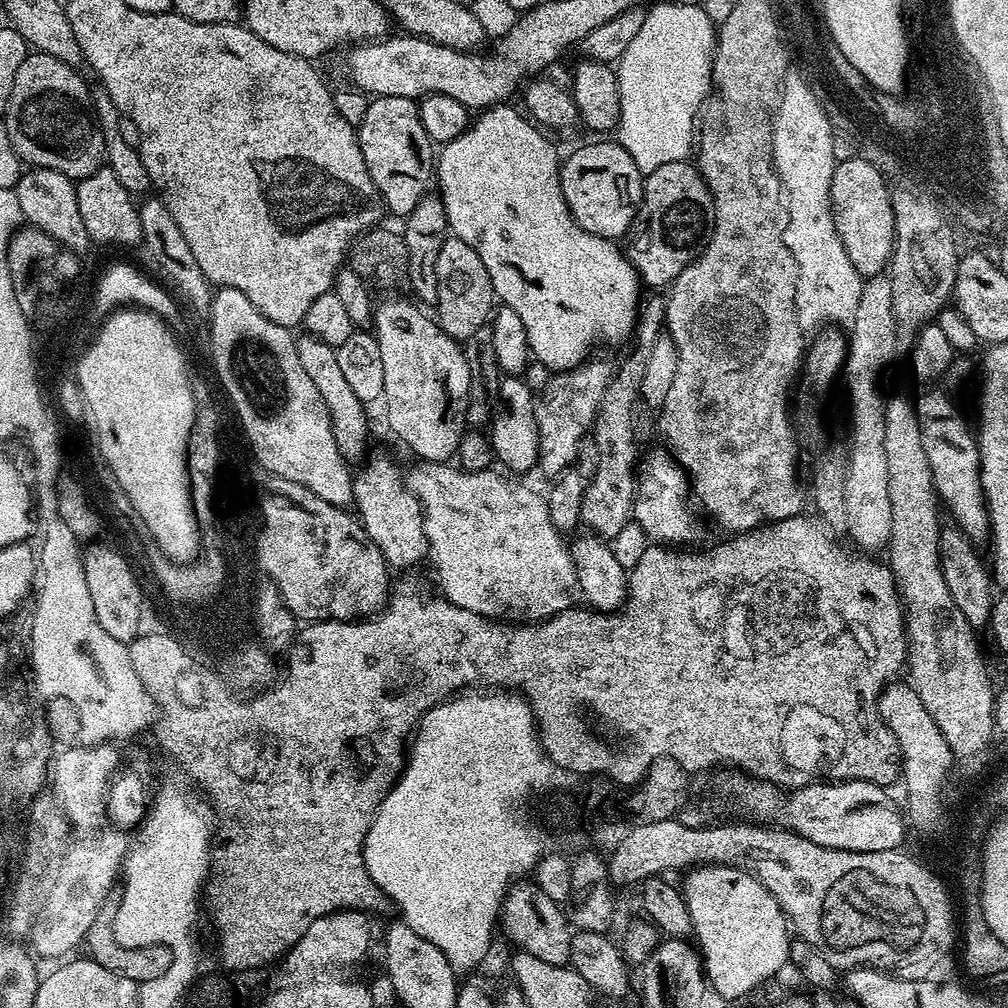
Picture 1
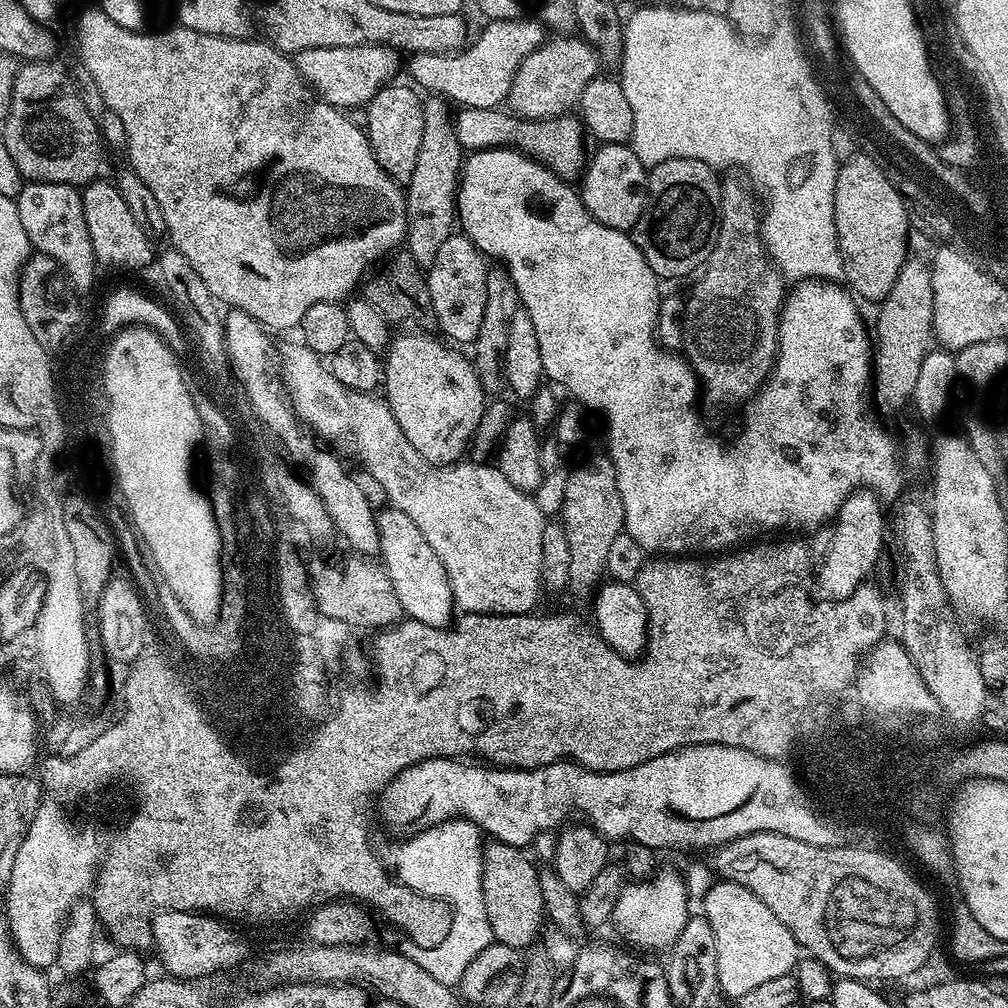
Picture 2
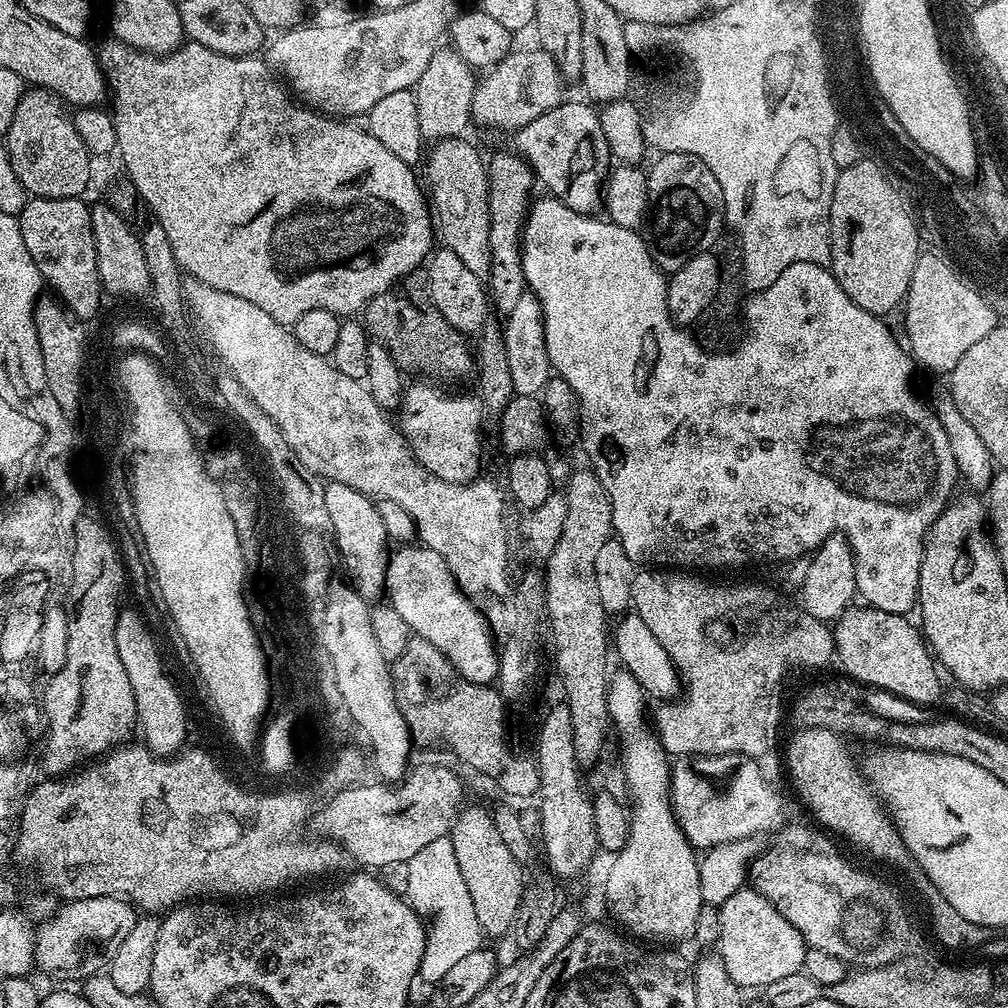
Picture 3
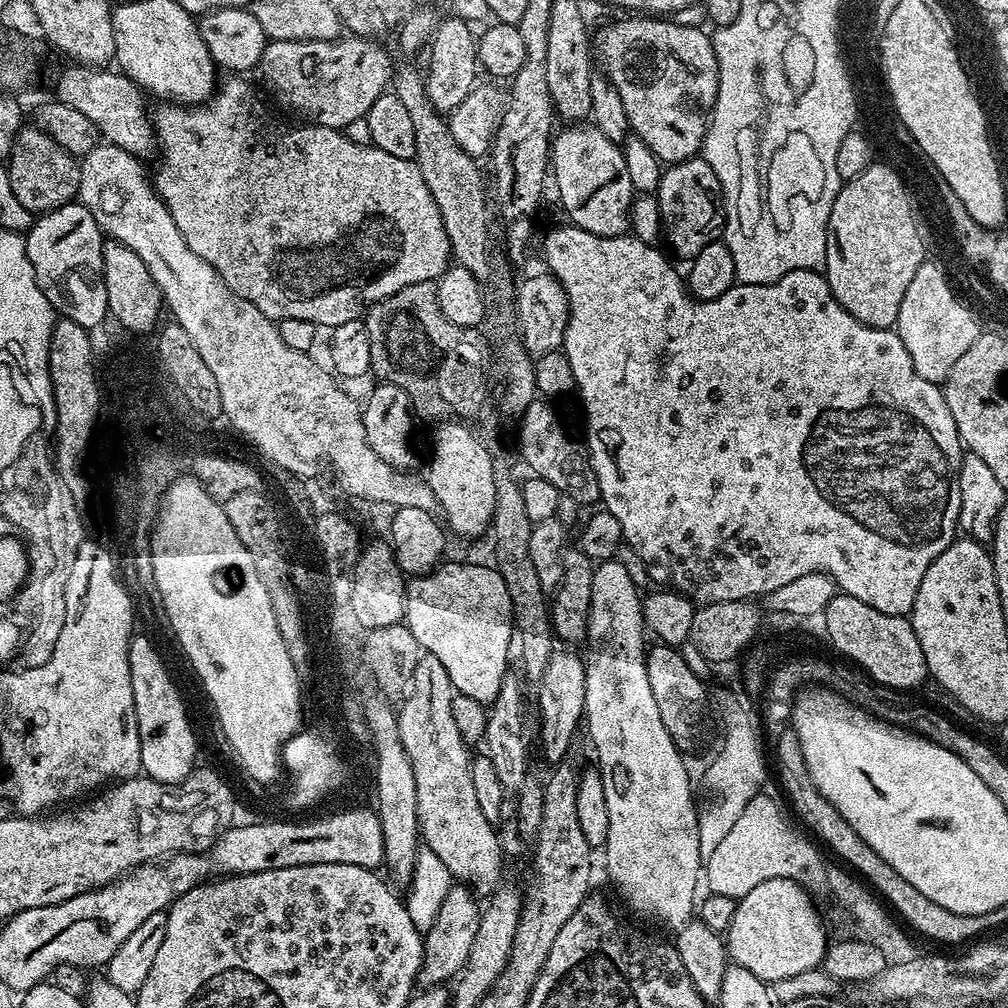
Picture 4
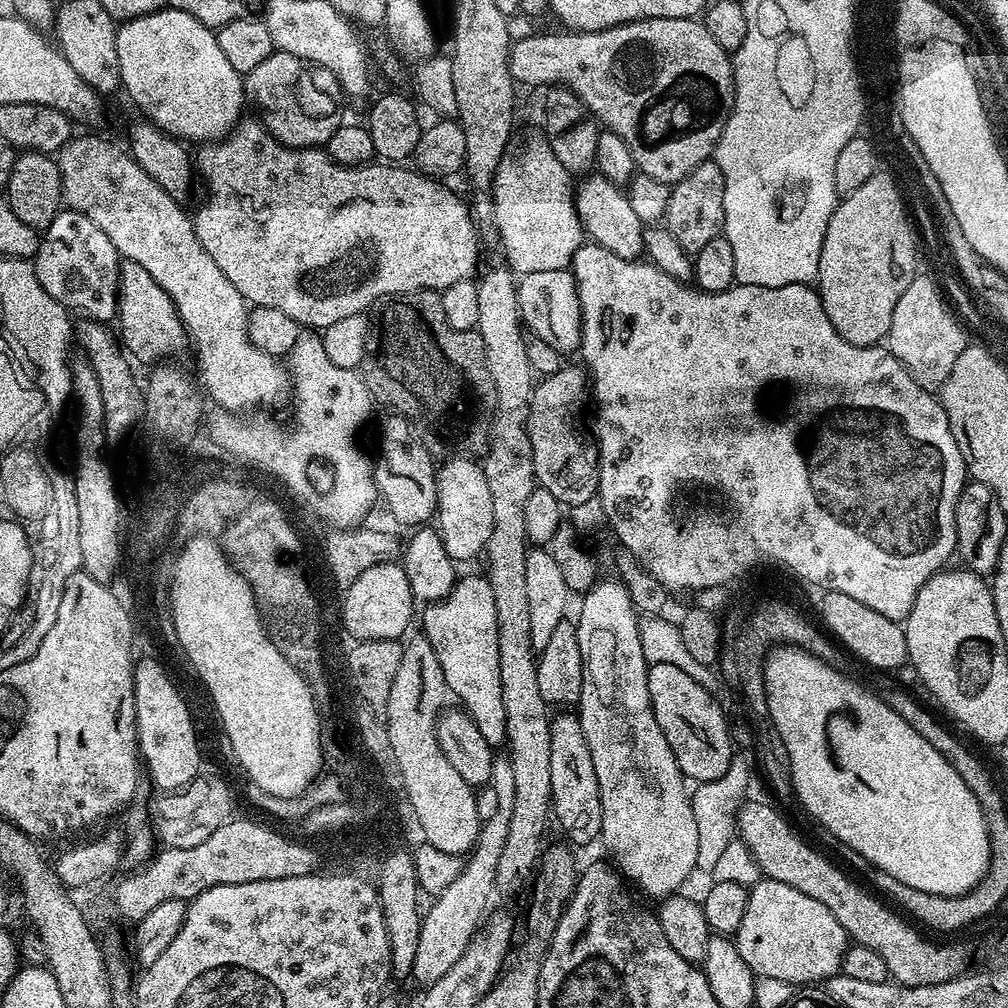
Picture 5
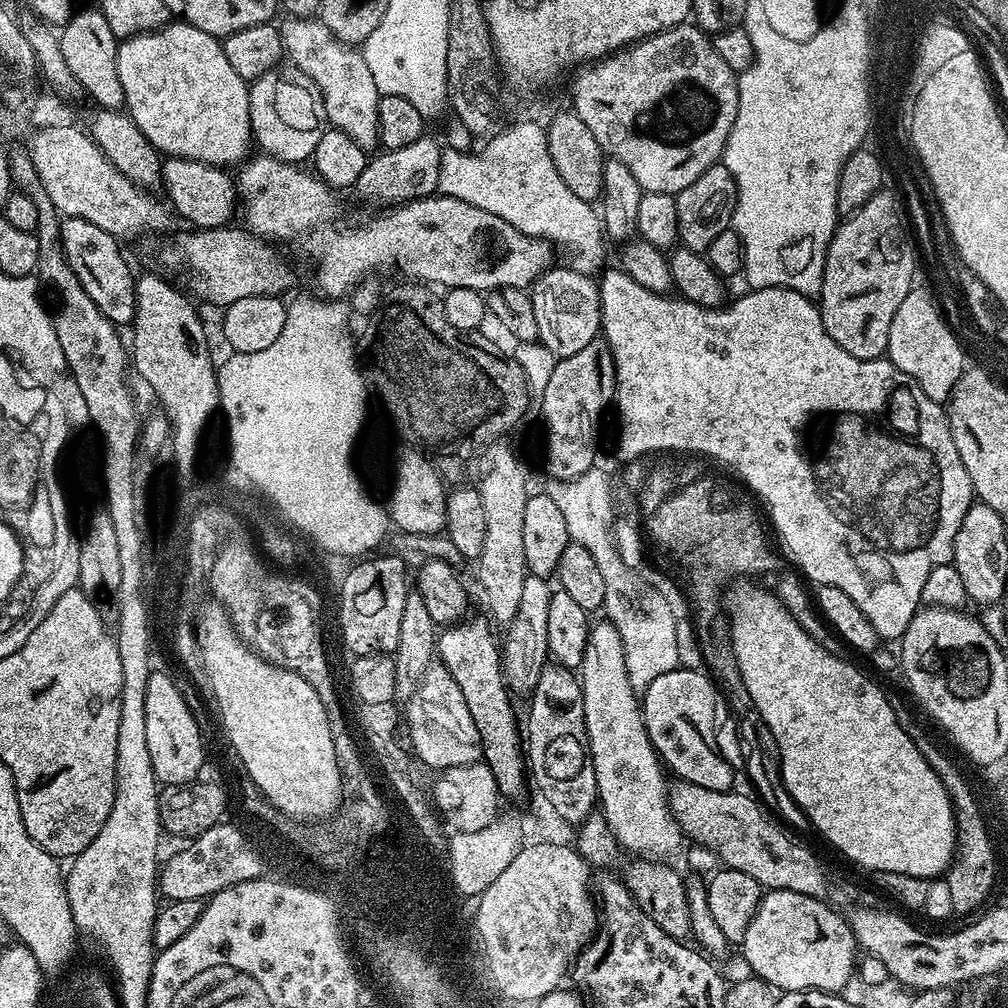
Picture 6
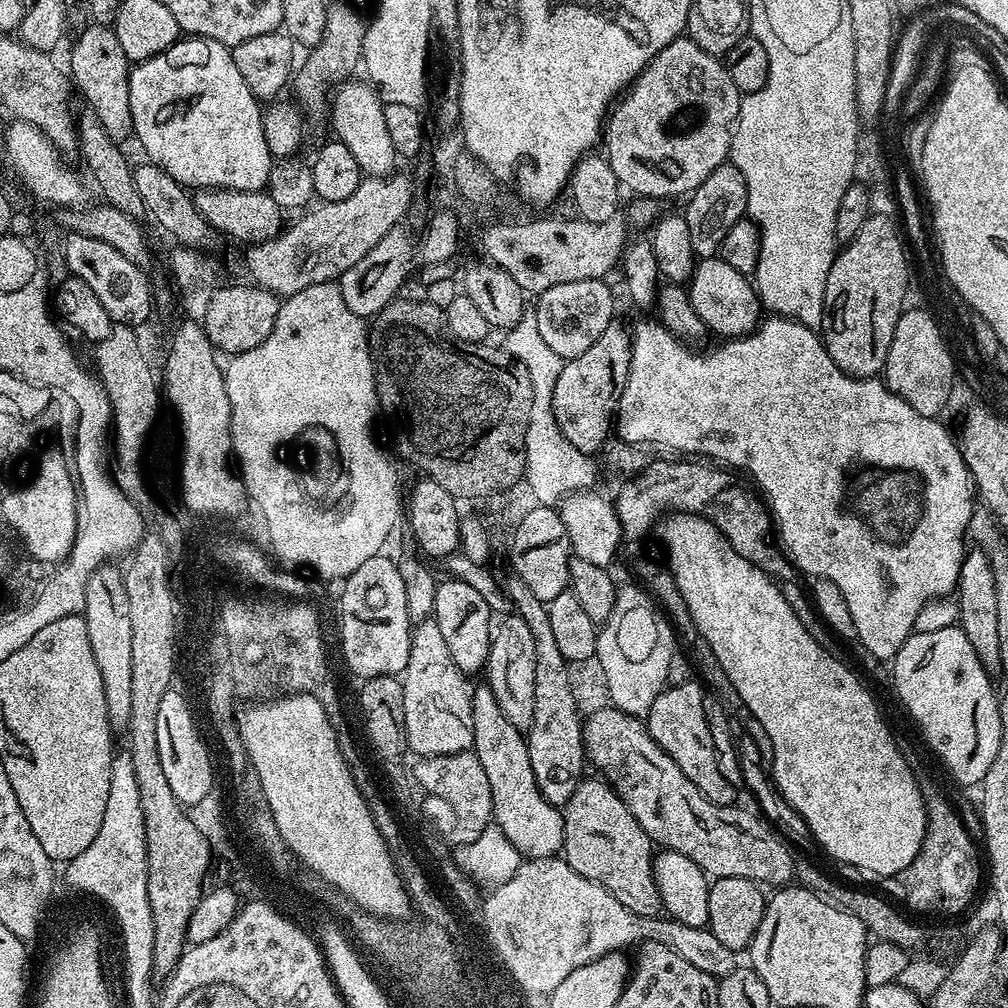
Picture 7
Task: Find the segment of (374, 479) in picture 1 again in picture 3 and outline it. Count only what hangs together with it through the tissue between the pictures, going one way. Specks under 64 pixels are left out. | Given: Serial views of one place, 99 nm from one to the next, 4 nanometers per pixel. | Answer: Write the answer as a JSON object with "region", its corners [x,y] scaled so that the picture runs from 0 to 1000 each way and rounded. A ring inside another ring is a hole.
{"region":[[[397,542],[386,551],[385,564],[381,574],[381,586],[384,598],[399,612],[399,617],[407,624],[409,631],[418,631],[427,641],[438,645],[438,649],[452,663],[452,668],[471,679],[487,680],[494,669],[496,653],[494,639],[486,622],[483,610],[475,607],[473,600],[465,595],[452,580],[446,562],[442,562],[442,554],[438,550],[431,550],[431,546],[420,542]]]}

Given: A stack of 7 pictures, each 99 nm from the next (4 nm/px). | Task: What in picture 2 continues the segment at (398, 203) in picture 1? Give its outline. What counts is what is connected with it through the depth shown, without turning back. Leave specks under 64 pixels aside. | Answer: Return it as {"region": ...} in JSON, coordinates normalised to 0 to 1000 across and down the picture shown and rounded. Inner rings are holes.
{"region":[[[395,82],[382,83],[363,104],[363,130],[367,145],[371,149],[371,157],[377,162],[382,173],[394,181],[403,181],[411,173],[411,163],[415,161],[415,151],[419,149],[421,99],[408,82]]]}

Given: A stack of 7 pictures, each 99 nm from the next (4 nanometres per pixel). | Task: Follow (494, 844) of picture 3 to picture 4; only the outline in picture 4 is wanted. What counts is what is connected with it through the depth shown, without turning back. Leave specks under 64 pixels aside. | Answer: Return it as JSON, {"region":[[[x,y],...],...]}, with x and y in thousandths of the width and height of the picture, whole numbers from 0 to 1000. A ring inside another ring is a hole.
{"region":[[[418,650],[407,676],[409,690],[400,691],[401,699],[393,706],[395,728],[411,764],[414,780],[414,812],[416,828],[423,841],[438,851],[438,859],[446,863],[449,874],[463,879],[483,891],[497,876],[500,845],[492,830],[489,814],[478,808],[470,785],[469,751],[450,716],[446,669],[435,653]]]}

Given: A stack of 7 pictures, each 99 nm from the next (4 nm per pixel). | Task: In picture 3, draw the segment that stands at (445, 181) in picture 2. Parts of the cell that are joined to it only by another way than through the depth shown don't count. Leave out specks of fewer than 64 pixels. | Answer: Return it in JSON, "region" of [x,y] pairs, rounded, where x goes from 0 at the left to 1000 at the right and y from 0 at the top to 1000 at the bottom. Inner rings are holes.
{"region":[[[434,47],[411,86],[415,105],[415,129],[419,129],[422,140],[434,141],[461,134],[460,130],[468,119],[468,98],[474,82],[473,76],[468,75],[471,75],[469,67],[458,62],[451,48]]]}

